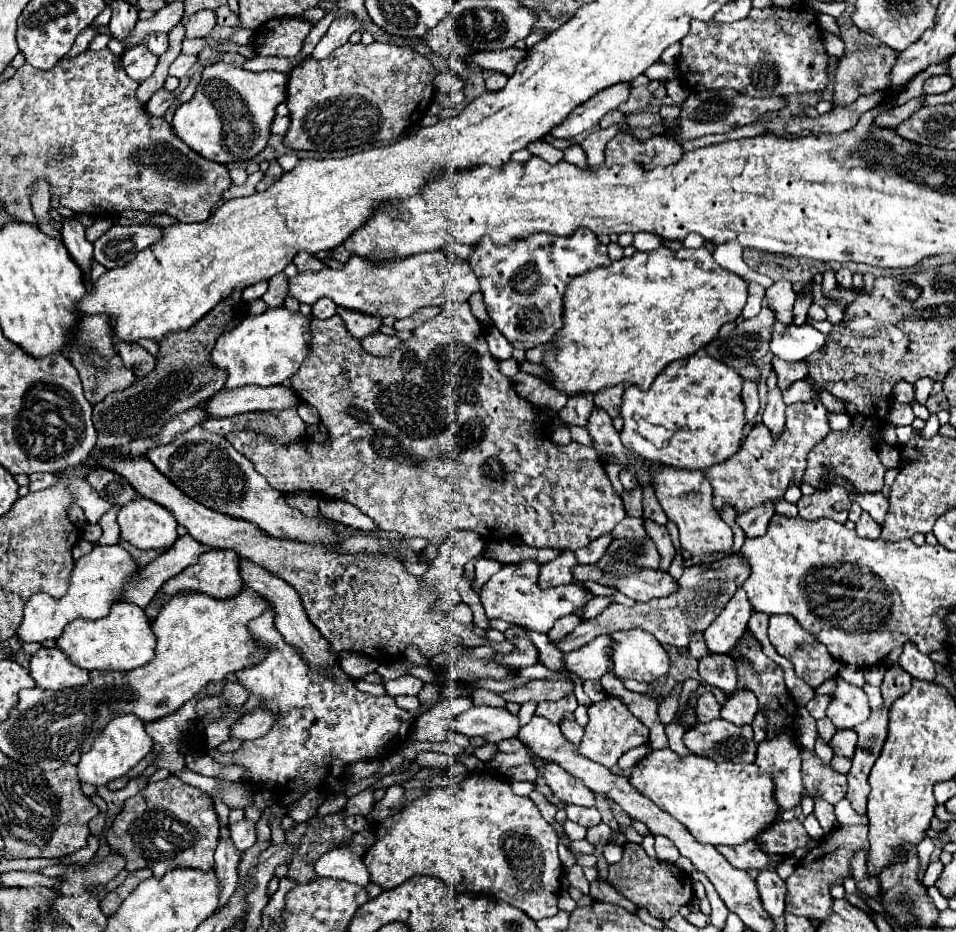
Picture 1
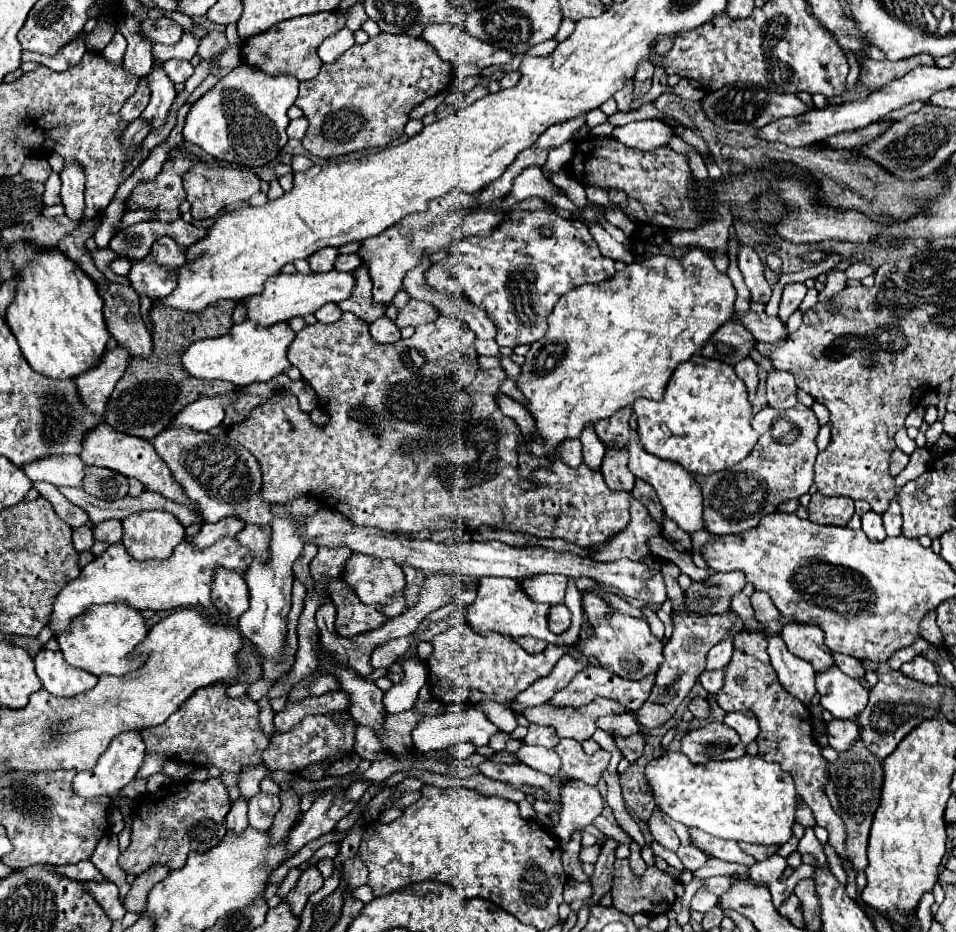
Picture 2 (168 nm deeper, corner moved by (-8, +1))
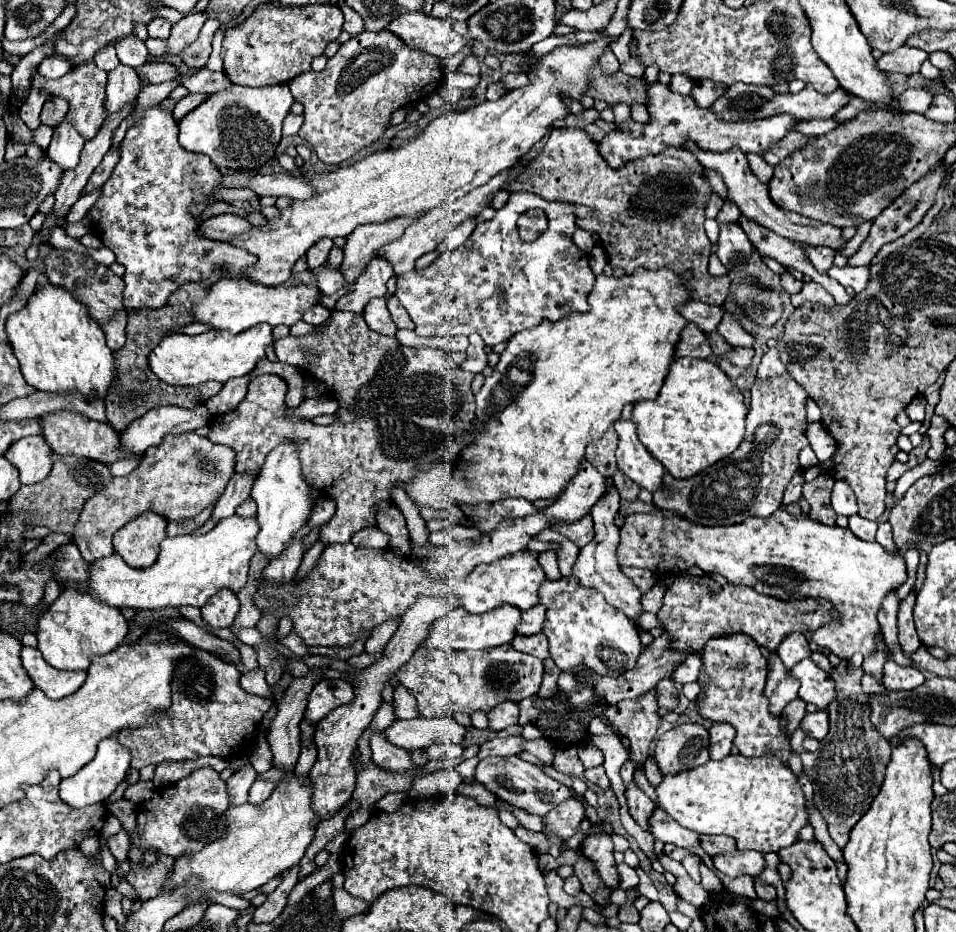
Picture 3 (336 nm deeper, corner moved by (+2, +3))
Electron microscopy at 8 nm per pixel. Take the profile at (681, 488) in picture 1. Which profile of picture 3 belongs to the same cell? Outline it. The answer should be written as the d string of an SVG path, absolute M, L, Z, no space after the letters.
M616 420L614 430L620 440L616 448L618 470L634 480L640 488L656 492L664 476L664 466L656 458L652 458L652 454L638 440L636 424L632 420Z

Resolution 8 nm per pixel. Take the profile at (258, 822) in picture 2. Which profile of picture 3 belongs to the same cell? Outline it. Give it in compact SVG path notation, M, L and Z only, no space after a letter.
M254 780L254 784L252 784L252 788L250 788L250 796L248 796L248 802L250 804L262 804L270 794L272 794L272 790L276 788L276 784L274 782L270 782L270 780Z

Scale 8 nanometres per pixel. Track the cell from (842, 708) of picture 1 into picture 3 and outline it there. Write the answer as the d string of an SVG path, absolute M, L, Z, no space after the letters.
M810 658L796 664L792 670L788 670L788 674L800 682L798 698L802 698L804 702L812 702L820 710L824 710L834 700L836 692L828 672L820 670Z

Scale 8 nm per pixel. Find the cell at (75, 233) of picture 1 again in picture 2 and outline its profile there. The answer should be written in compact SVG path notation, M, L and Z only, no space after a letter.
M64 166L62 174L62 204L66 208L66 216L74 222L82 220L84 210L84 174L80 166Z

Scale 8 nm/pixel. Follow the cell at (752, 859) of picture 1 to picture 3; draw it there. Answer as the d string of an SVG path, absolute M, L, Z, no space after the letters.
M654 808L652 816L650 816L650 832L656 840L662 842L672 842L680 848L696 848L698 844L698 834L676 824L676 820L672 820L664 810Z

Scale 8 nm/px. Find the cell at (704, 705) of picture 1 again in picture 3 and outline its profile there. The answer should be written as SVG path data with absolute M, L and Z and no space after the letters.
M670 678L660 680L654 688L656 688L656 696L658 696L660 706L664 706L668 710L674 710L678 706L678 692L670 688Z

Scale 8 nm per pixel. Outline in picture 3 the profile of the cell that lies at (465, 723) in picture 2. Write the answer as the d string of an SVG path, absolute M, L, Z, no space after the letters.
M414 718L414 720L394 720L386 730L384 738L404 750L424 750L438 742L462 744L466 728L460 726L454 718Z

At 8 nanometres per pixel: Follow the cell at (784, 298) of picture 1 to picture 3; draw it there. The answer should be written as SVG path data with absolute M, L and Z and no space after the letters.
M782 274L780 276L780 286L782 286L782 290L786 290L788 294L796 294L796 292L800 292L802 290L802 280L796 280L794 276L790 276L790 274Z

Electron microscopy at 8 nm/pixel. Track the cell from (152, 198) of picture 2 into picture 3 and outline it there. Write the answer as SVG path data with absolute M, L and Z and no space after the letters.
M154 106L146 110L144 116L126 132L120 148L120 160L112 170L108 182L100 188L98 202L88 210L88 220L96 224L104 246L110 248L116 254L116 262L126 268L126 288L122 294L126 310L162 308L168 302L168 296L186 282L204 282L212 286L220 278L242 278L244 270L258 262L256 256L244 248L202 238L198 234L204 218L194 216L190 212L190 206L214 204L214 190L220 186L222 174L216 166L212 166L208 156L188 152L178 144L178 122L172 118L172 112Z

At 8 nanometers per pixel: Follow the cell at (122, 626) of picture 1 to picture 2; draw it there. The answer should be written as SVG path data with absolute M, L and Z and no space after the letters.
M102 604L102 606L90 606L86 614L76 618L70 626L70 630L62 636L58 636L60 652L64 654L66 662L70 666L76 666L80 670L86 670L94 676L102 674L114 674L122 676L130 670L138 670L144 664L144 656L130 656L136 646L146 638L146 622L142 614L128 606L128 604Z

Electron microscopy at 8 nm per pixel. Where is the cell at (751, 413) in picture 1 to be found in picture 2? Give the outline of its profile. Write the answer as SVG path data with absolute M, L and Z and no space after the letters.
M744 358L742 362L738 362L734 366L736 374L742 378L742 382L748 388L748 396L754 398L756 396L756 388L758 388L758 364L752 358Z

